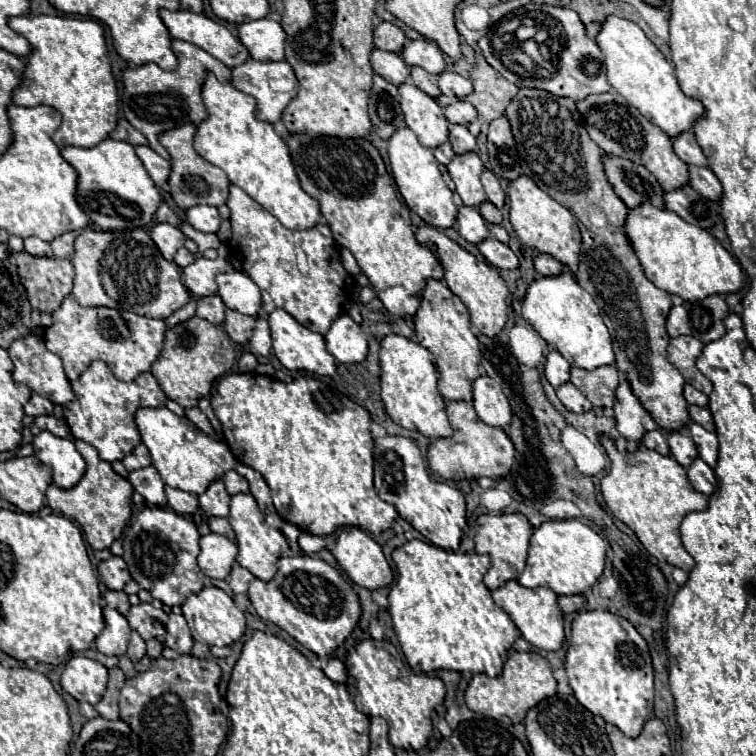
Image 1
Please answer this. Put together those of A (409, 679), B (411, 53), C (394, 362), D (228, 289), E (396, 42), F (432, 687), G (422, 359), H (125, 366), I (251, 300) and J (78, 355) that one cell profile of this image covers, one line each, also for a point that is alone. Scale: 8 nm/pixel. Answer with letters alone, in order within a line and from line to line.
A F
B
C G
D I
E
H J

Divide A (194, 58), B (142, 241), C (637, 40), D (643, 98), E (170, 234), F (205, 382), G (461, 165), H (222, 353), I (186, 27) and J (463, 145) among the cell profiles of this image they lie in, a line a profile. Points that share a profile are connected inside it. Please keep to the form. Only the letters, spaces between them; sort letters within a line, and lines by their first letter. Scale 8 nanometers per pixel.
A
B
C D
E
F H
G
I
J

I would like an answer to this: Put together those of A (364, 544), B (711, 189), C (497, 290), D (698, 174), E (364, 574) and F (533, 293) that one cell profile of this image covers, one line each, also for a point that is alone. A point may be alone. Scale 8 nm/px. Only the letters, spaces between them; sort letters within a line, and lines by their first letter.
A E
B D
C
F

